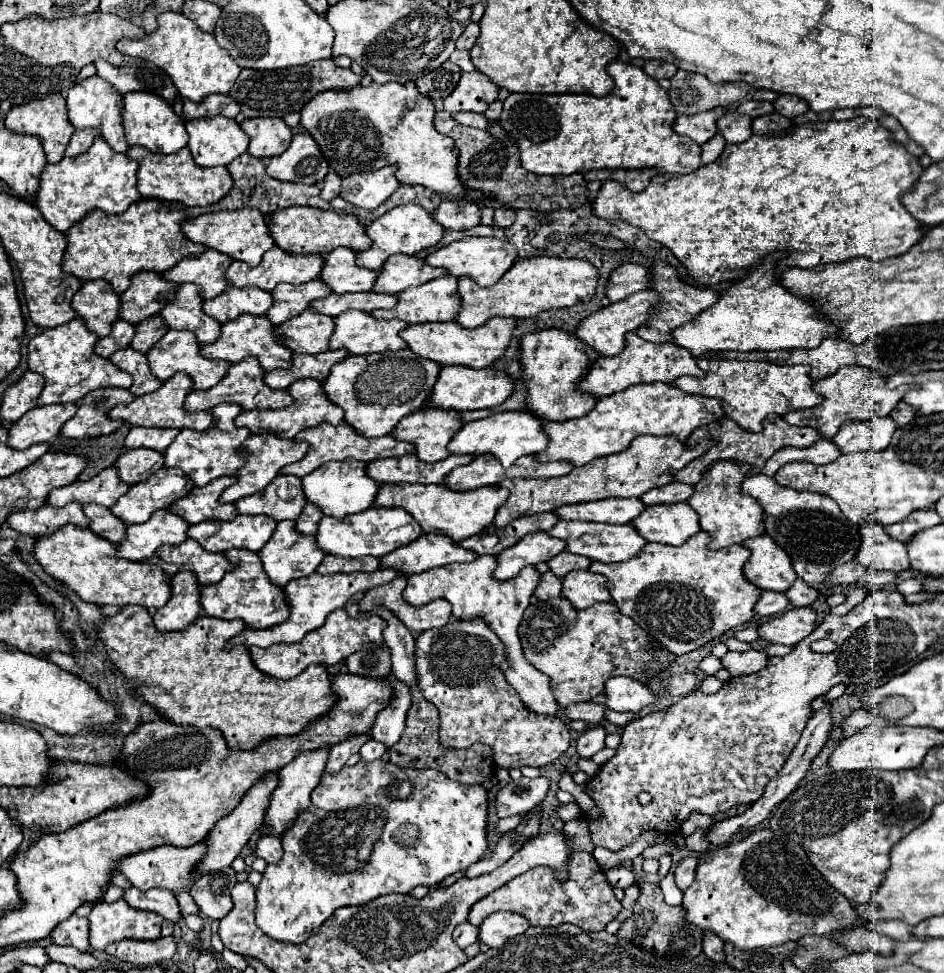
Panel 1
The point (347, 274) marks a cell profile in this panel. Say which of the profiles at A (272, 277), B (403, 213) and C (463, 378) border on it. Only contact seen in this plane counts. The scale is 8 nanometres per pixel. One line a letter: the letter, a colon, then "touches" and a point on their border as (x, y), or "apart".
A: touches (321, 266)
B: touches (363, 266)
C: apart

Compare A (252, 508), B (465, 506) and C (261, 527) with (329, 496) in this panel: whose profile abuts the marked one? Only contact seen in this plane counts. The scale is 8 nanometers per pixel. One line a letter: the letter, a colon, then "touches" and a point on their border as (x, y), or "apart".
A: touches (302, 491)
B: touches (375, 495)
C: apart

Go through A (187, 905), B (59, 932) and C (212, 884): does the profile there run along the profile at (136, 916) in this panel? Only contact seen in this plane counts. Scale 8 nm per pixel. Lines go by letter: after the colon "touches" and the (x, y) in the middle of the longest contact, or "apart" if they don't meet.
A: apart
B: touches (88, 933)
C: apart

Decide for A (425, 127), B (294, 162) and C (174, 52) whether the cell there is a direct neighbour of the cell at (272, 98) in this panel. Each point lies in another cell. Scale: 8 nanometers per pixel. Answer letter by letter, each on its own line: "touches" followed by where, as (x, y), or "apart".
A: touches (328, 90)
B: apart
C: touches (234, 81)

